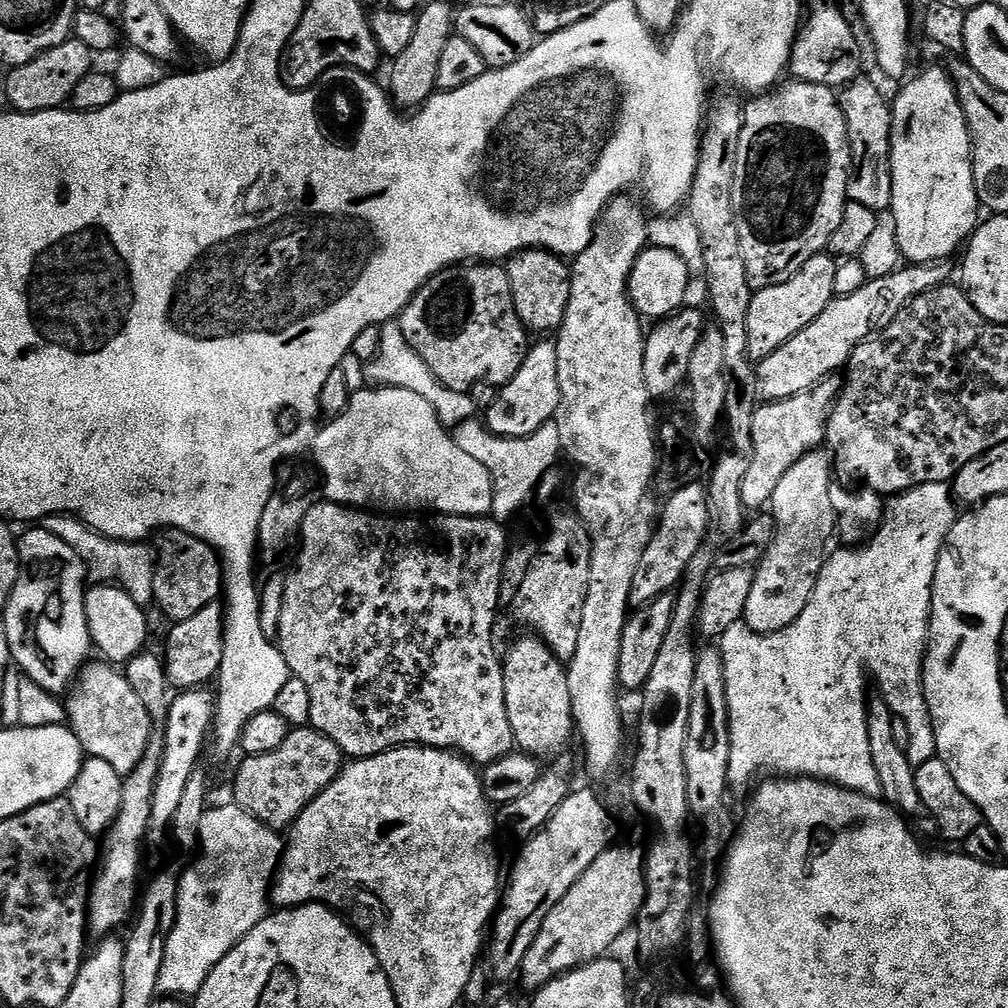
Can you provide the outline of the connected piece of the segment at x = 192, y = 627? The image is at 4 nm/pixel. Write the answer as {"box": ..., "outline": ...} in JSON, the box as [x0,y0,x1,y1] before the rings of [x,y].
{"box":[162,602,224,690],"outline":[[[217,602],[202,606],[194,618],[186,618],[171,625],[168,645],[162,651],[164,669],[169,685],[176,690],[202,688],[215,681],[222,666],[222,646],[224,645],[224,605]]]}

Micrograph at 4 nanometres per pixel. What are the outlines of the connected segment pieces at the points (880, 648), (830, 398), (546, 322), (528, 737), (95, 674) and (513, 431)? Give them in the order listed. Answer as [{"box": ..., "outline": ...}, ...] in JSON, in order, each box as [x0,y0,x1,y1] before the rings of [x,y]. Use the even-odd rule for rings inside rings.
[{"box":[718,483,958,797],"outline":[[[947,483],[923,484],[917,488],[911,488],[908,492],[901,492],[891,501],[884,523],[872,535],[871,540],[859,546],[841,547],[841,552],[833,551],[825,559],[824,568],[820,571],[814,594],[810,598],[810,602],[806,602],[806,610],[802,610],[802,614],[798,614],[798,618],[794,622],[790,622],[790,626],[777,632],[771,632],[769,636],[763,636],[750,630],[748,624],[741,622],[730,626],[730,630],[726,630],[718,637],[720,657],[726,670],[726,706],[728,707],[728,729],[730,730],[728,783],[733,789],[744,788],[748,783],[751,785],[753,781],[765,774],[775,774],[780,778],[827,780],[829,784],[836,784],[840,788],[849,788],[852,792],[879,797],[878,770],[874,770],[874,758],[870,758],[870,734],[866,734],[868,705],[866,695],[864,696],[864,683],[868,680],[868,672],[876,679],[876,684],[880,687],[877,688],[879,695],[884,697],[893,716],[902,718],[902,722],[906,722],[906,726],[910,730],[906,751],[913,766],[937,759],[936,735],[928,703],[924,697],[924,656],[928,652],[928,627],[932,621],[932,583],[938,566],[940,550],[944,546],[944,537],[950,534],[950,530],[956,525],[958,519],[958,511],[956,512],[955,507],[957,508],[954,503],[953,489]]]},{"box":[741,375,842,509],"outline":[[[835,375],[827,376],[808,392],[794,394],[794,398],[764,402],[753,414],[754,458],[746,478],[742,480],[741,502],[745,509],[767,509],[772,502],[774,489],[786,470],[794,466],[808,452],[817,451],[828,435],[828,414],[840,394],[842,384]]]},{"box":[506,248,571,334],"outline":[[[527,248],[525,252],[517,252],[507,261],[506,267],[510,278],[510,290],[514,294],[514,310],[518,310],[518,318],[524,323],[525,329],[532,334],[535,332],[544,332],[540,334],[559,333],[566,318],[566,306],[570,306],[571,267],[561,257],[547,252],[544,248]]]},{"box":[503,634,575,758],"outline":[[[524,634],[503,655],[503,685],[506,691],[506,714],[509,715],[511,729],[517,749],[537,758],[544,756],[558,756],[575,735],[575,720],[573,718],[573,704],[570,698],[569,678],[567,667],[563,661],[557,659],[552,649],[534,634]]]},{"box":[64,663,154,777],"outline":[[[99,663],[85,664],[69,689],[64,704],[68,726],[88,756],[102,758],[102,762],[114,766],[114,770],[125,777],[142,762],[146,746],[154,735],[154,725],[146,706],[138,702],[138,694],[134,694],[127,675],[111,663]]]},{"box":[486,338,560,439],"outline":[[[544,338],[541,344],[529,347],[518,374],[496,393],[496,400],[486,410],[486,425],[494,435],[518,439],[534,434],[543,424],[554,420],[560,401],[558,382],[558,358],[556,345],[551,339]]]}]

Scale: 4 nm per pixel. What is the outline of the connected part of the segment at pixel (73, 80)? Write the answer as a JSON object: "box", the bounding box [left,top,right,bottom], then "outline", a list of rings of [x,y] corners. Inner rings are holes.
{"box":[4,38,94,112],"outline":[[[69,38],[62,42],[62,46],[54,46],[38,58],[26,62],[22,66],[11,69],[7,74],[8,81],[4,84],[4,92],[13,109],[17,112],[49,112],[55,108],[63,109],[74,94],[74,86],[86,78],[88,72],[93,71],[94,53],[90,46]]]}

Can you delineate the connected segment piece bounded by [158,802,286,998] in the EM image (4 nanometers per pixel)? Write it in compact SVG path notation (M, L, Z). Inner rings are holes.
M235 802L209 807L201 820L200 844L196 861L183 869L178 890L178 914L166 942L166 958L158 974L158 993L164 998L194 998L202 990L206 978L262 922L270 912L270 893L276 869L284 854L286 840L277 829L263 824L254 814Z

